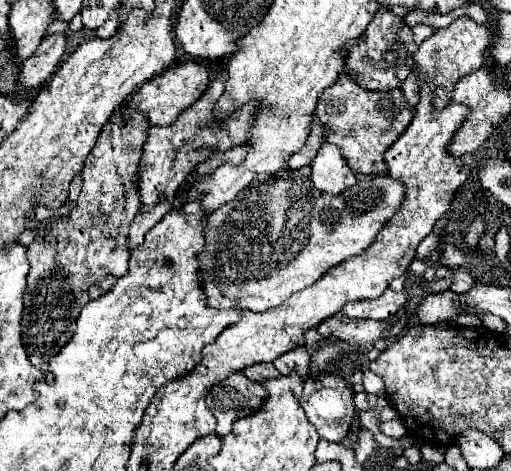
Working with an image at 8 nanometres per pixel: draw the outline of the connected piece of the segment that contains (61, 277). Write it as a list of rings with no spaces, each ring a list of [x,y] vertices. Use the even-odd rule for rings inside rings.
[[[124,109],[114,111],[114,115],[104,125],[98,137],[96,149],[88,155],[88,167],[84,167],[82,171],[84,177],[82,193],[76,201],[76,207],[70,211],[70,217],[66,221],[52,225],[46,231],[38,231],[34,243],[28,245],[30,273],[28,273],[28,287],[24,293],[26,309],[22,319],[22,341],[32,365],[38,367],[40,371],[48,371],[48,359],[56,355],[76,331],[76,319],[80,315],[80,309],[88,303],[88,289],[92,285],[98,285],[102,279],[110,275],[124,277],[124,273],[128,273],[130,253],[126,251],[126,237],[128,227],[140,209],[136,169],[148,127],[150,127],[148,121],[140,115],[124,119]]]

